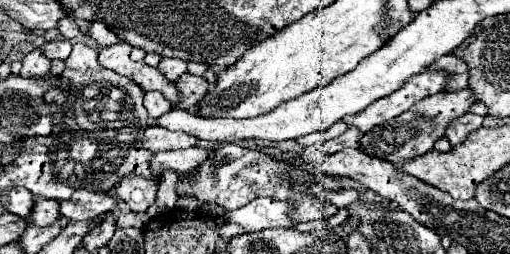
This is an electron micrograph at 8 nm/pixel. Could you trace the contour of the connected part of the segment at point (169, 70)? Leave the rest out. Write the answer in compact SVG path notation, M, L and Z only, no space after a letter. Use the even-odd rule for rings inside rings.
M162 59L158 69L166 75L166 79L176 81L180 75L188 73L188 63L182 61L182 59Z

